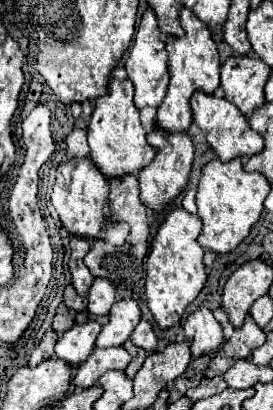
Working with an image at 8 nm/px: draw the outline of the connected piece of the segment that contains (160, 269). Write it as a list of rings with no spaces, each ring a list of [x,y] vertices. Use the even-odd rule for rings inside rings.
[[[176,208],[166,214],[166,220],[158,228],[158,234],[152,242],[152,250],[146,260],[146,270],[148,270],[146,300],[160,330],[172,328],[180,322],[182,314],[186,312],[190,302],[194,302],[194,298],[200,294],[206,282],[206,270],[202,264],[204,250],[196,242],[200,230],[202,230],[202,222],[198,216],[192,216],[186,210]]]

